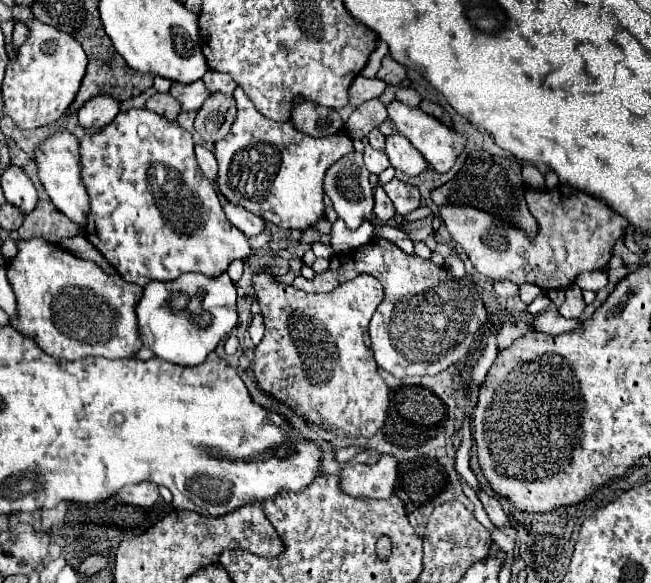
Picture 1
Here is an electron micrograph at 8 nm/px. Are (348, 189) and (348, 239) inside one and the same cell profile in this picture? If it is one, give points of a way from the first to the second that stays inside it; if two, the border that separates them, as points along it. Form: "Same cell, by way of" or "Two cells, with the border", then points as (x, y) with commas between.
Two cells, with the border (339, 219), (342, 219), (350, 230), (356, 230), (356, 228), (359, 228), (360, 224), (364, 222), (364, 220), (372, 218)

